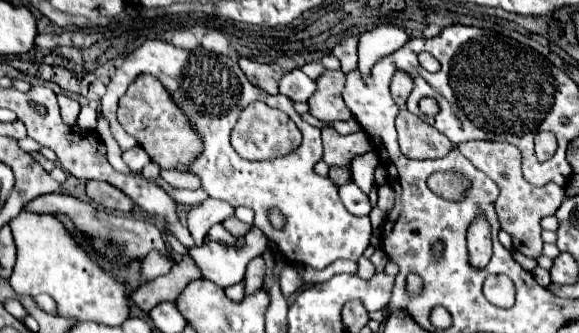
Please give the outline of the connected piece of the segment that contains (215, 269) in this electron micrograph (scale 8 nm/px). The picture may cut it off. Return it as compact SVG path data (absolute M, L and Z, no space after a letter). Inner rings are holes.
M251 226L251 230L245 234L243 246L225 246L219 242L193 246L187 250L187 254L197 262L203 278L209 278L217 286L225 288L231 284L241 282L243 272L247 264L261 256L267 250L267 238L261 230Z

